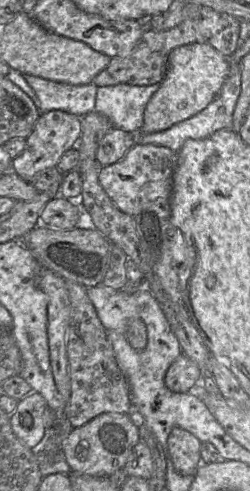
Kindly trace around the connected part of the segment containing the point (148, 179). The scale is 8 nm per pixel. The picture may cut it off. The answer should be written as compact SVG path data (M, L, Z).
M135 143L119 162L99 168L98 181L120 211L135 216L157 199L170 200L177 154L168 147Z

